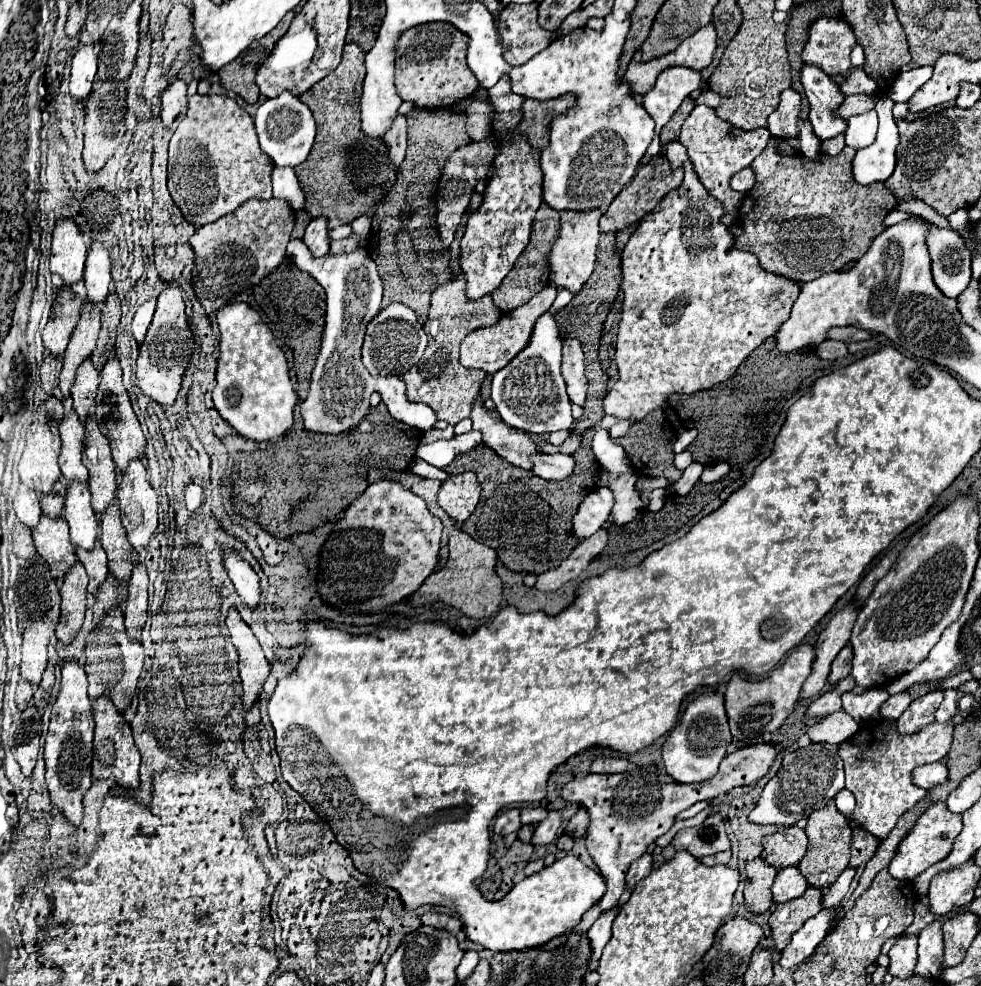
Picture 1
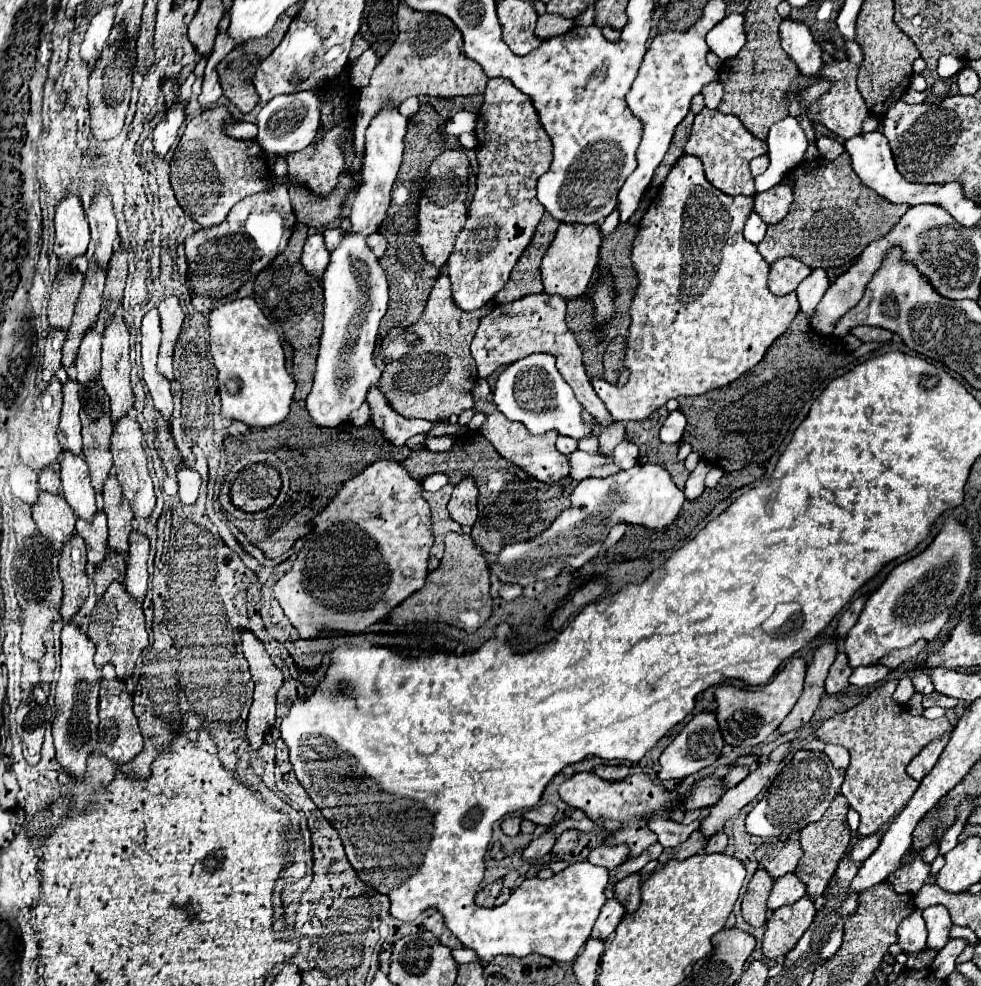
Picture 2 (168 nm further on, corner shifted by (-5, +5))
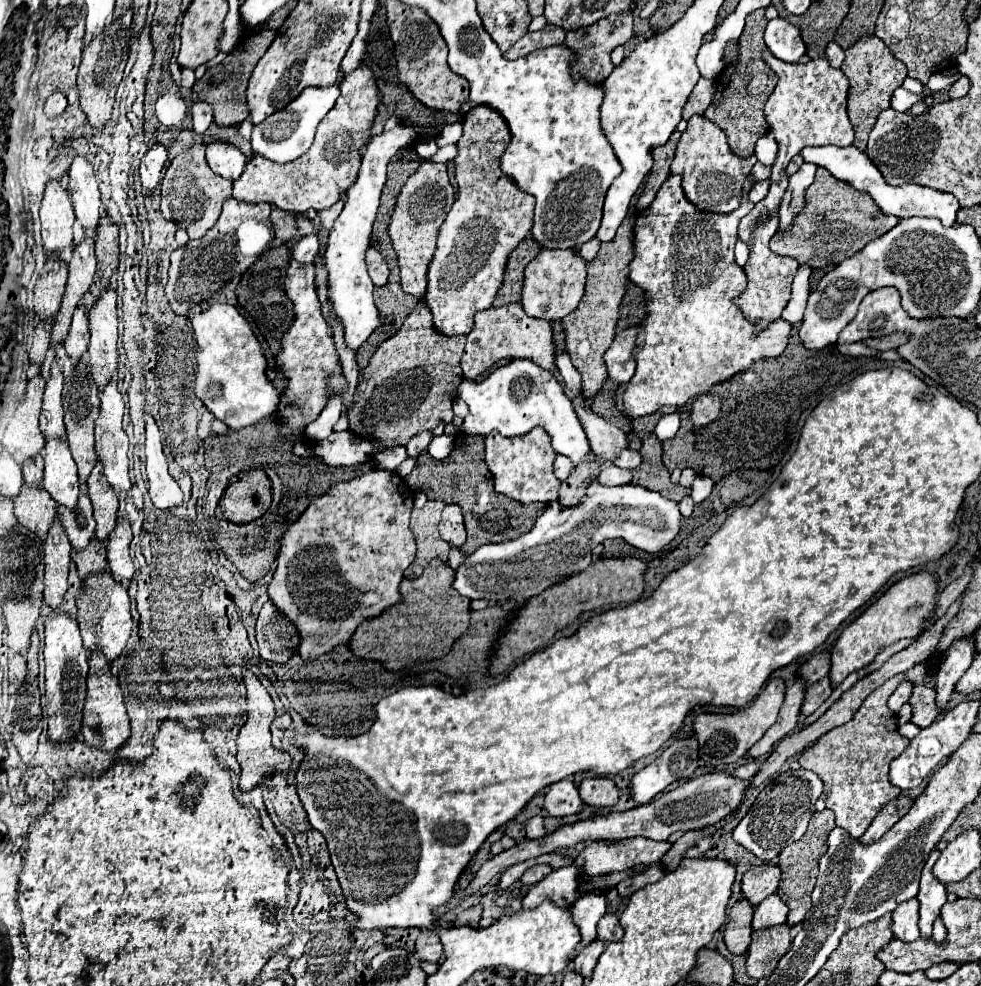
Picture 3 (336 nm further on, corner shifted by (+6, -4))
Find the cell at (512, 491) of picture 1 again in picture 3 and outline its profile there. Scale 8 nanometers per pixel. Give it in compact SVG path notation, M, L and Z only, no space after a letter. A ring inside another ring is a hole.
M457 434L455 436L455 444L453 444L453 452L445 458L445 460L433 460L427 452L423 452L419 458L417 458L417 464L411 472L411 478L407 476L405 478L407 486L413 490L413 492L425 492L429 500L443 500L443 502L455 502L461 506L461 512L465 516L465 528L467 528L467 542L461 546L461 552L465 556L473 554L479 546L485 546L485 544L495 544L495 542L505 542L505 540L513 540L513 538L519 538L523 536L525 532L529 532L537 520L537 516L541 516L541 512L545 512L547 504L521 504L513 498L507 498L507 496L501 496L499 492L495 492L493 488L493 478L491 478L491 472L483 460L483 438L481 436L469 436L469 434Z

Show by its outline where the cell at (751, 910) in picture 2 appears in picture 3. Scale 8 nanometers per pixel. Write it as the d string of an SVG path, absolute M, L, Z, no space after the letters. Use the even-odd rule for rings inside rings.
M741 898L735 902L729 914L729 922L725 926L725 944L733 954L745 954L747 946L751 942L751 920L753 920L755 908L749 904L749 900Z

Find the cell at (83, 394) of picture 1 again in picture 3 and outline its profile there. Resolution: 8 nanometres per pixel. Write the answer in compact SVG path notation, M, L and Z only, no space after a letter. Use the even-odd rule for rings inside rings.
M83 304L77 306L75 314L73 314L73 322L71 322L71 330L65 338L65 352L67 356L73 360L73 366L83 358L83 354L87 352L87 344L89 344L89 322L85 316L85 308Z

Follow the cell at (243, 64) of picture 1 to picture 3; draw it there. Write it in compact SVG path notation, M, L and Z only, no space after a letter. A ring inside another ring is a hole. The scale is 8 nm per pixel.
M263 28L255 36L243 40L231 54L227 54L227 58L221 64L207 68L205 76L195 82L191 98L193 98L193 102L201 100L201 102L209 102L213 106L213 116L215 116L217 126L237 126L239 122L243 122L249 116L247 102L245 102L247 80L249 80L257 60L267 52L267 48L271 46L273 40L275 40L275 30Z

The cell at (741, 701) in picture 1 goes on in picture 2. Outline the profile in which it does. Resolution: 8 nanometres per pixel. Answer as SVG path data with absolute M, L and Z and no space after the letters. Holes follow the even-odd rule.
M792 657L770 683L766 683L758 689L746 691L746 689L738 689L732 685L716 687L716 691L714 691L714 697L718 703L716 721L720 725L724 743L732 745L732 747L744 747L744 749L764 743L778 729L778 725L792 711L792 707L796 705L796 701L802 693L804 675L806 675L804 659Z

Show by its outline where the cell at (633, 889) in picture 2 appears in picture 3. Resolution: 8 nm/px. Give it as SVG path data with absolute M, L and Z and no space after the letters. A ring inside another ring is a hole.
M609 910L601 920L599 920L599 928L597 928L597 938L611 942L611 940L619 940L623 936L623 928L619 924L619 916Z

